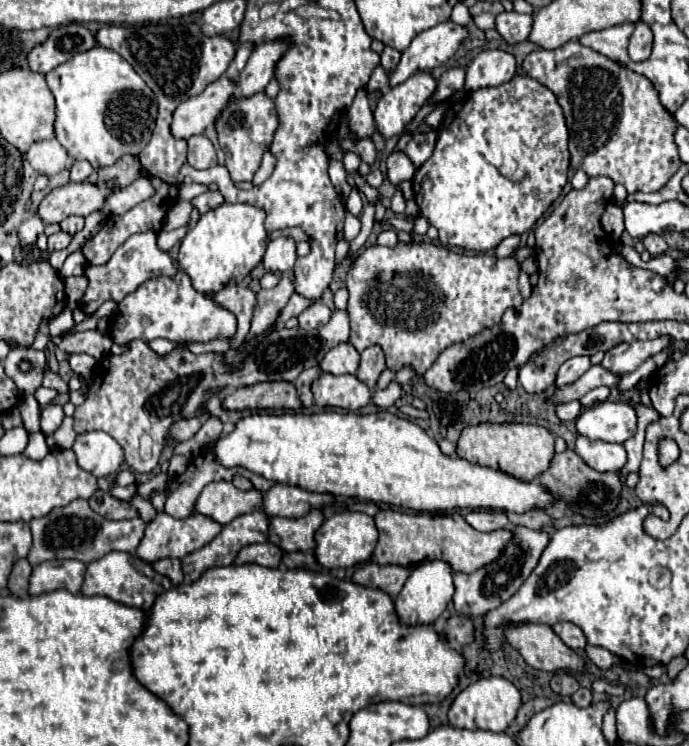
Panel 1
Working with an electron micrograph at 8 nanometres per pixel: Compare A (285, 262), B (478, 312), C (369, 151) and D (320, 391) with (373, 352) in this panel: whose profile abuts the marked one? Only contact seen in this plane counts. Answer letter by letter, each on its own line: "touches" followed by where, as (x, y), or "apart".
A: apart
B: touches (381, 349)
C: apart
D: touches (363, 382)

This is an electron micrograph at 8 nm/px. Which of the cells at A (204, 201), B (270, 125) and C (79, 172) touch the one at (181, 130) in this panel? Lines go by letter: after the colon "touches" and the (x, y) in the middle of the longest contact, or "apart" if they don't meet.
A: apart
B: touches (220, 113)
C: apart

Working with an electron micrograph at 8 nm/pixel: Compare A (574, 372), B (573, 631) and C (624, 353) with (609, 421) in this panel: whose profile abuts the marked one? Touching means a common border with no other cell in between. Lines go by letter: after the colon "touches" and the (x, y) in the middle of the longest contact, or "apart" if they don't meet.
A: apart
B: apart
C: apart

